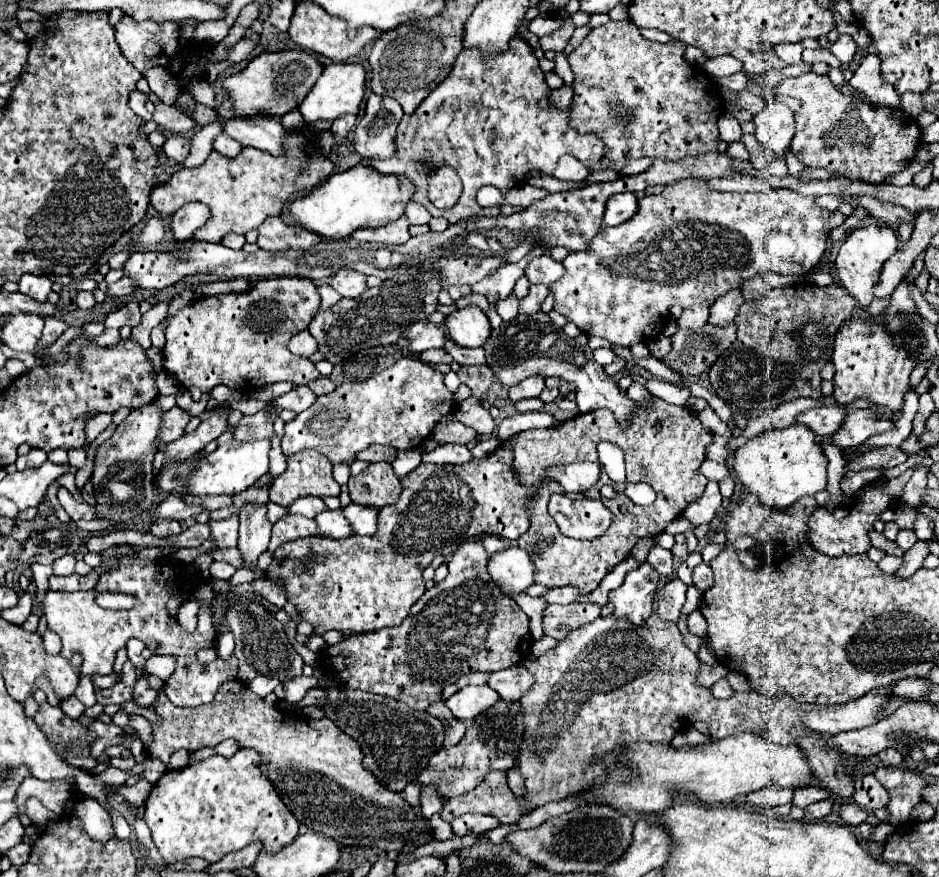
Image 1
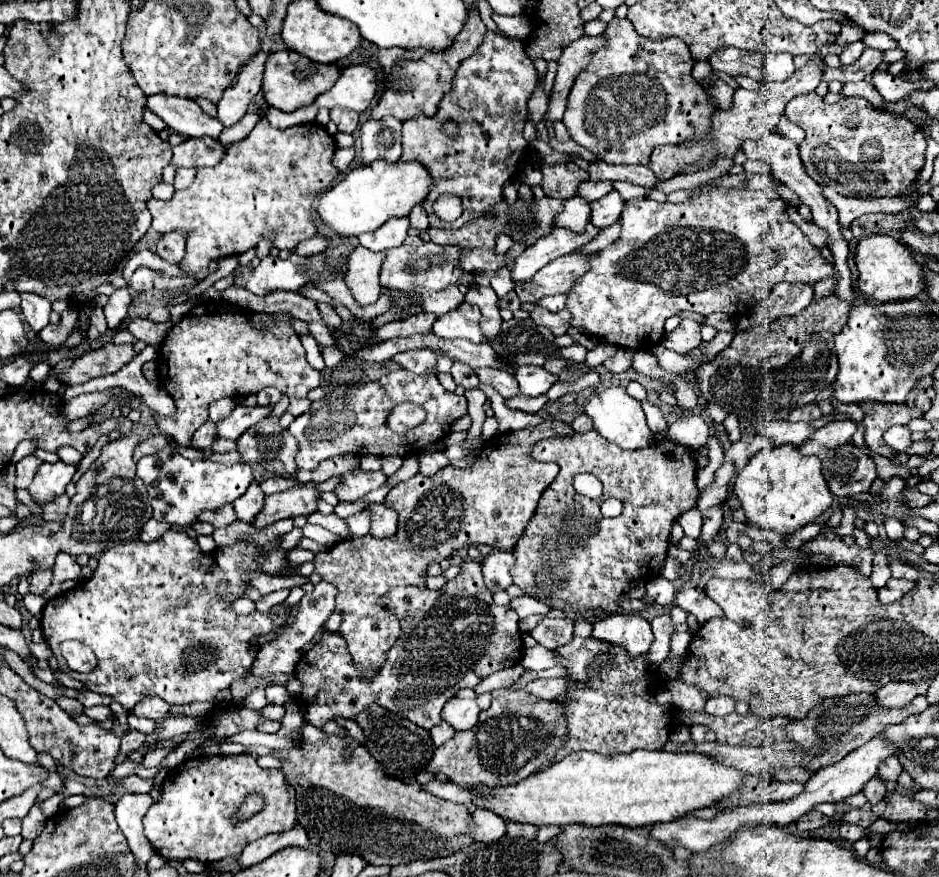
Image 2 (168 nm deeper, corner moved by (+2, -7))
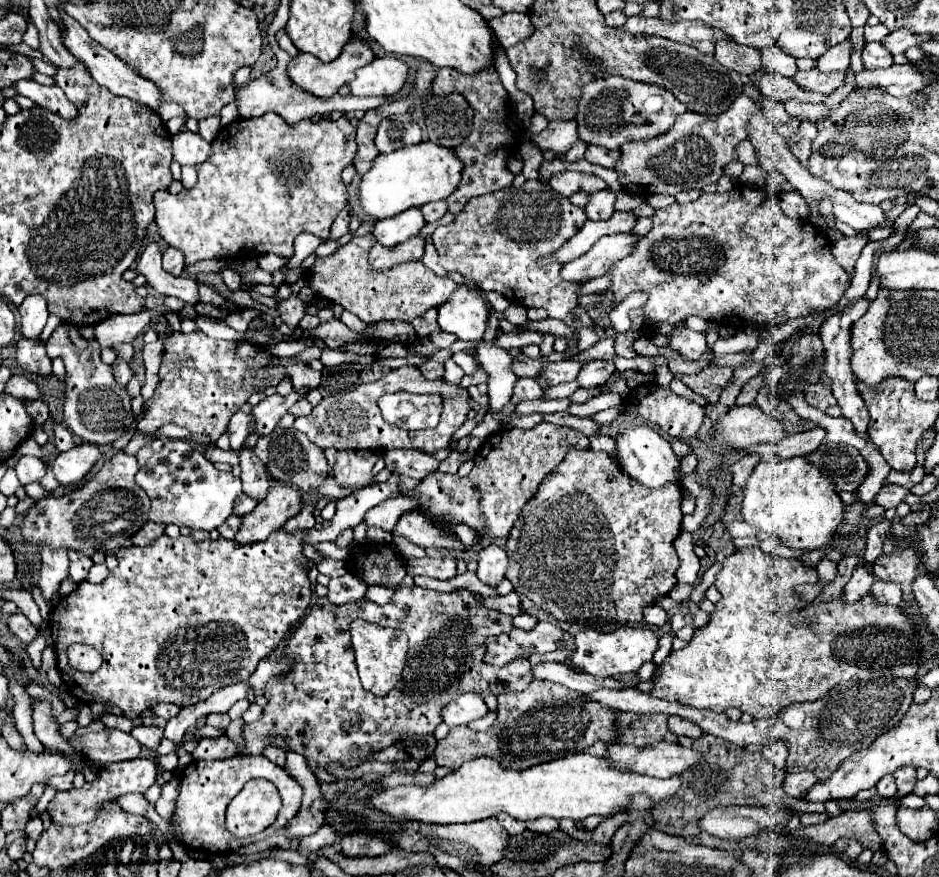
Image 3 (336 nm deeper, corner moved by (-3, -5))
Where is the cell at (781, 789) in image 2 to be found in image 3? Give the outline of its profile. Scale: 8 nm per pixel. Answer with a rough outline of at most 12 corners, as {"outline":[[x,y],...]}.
{"outline":[[809,772],[787,774],[785,794],[799,798],[817,778]]}

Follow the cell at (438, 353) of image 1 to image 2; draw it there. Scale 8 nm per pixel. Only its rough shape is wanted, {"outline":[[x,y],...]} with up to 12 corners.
{"outline":[[406,350],[392,358],[412,372],[436,368],[432,350]]}

